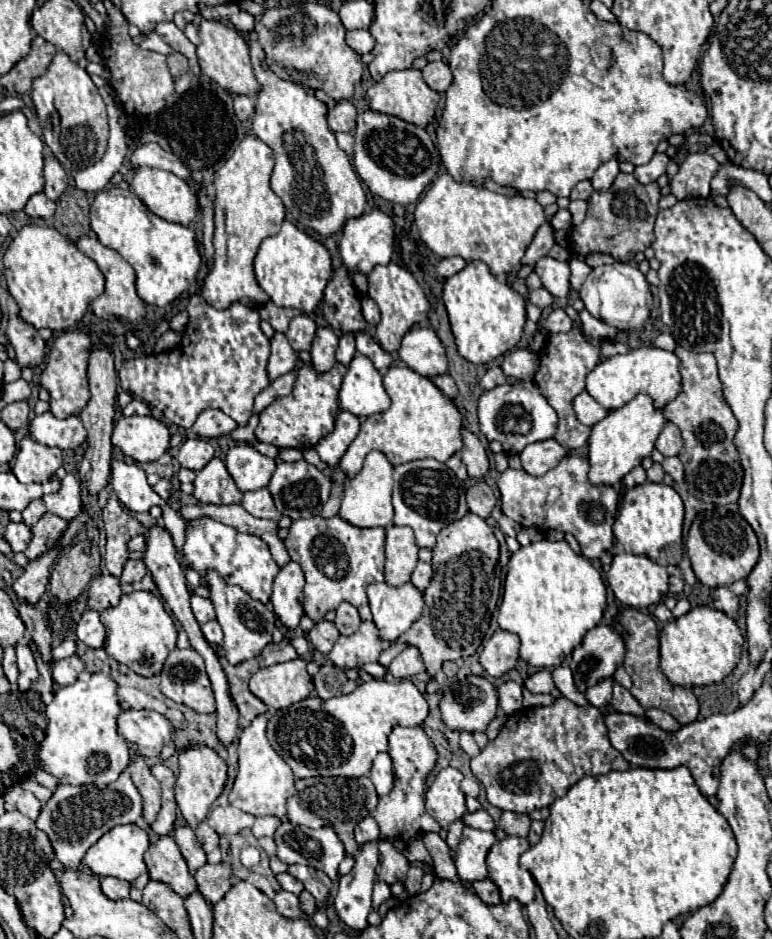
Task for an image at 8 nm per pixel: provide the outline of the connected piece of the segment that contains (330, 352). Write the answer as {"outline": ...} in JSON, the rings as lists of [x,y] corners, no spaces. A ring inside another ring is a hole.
{"outline":[[[317,328],[313,350],[311,350],[311,362],[315,372],[323,374],[335,366],[335,350],[337,350],[337,336],[329,328]]]}

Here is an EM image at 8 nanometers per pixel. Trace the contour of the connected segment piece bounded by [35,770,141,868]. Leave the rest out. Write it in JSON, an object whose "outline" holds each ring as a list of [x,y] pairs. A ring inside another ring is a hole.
{"outline":[[[125,770],[115,782],[99,790],[95,784],[85,786],[57,786],[49,802],[41,808],[35,826],[43,830],[55,850],[55,858],[65,868],[77,868],[85,852],[111,828],[119,824],[133,824],[141,818],[141,796]]]}

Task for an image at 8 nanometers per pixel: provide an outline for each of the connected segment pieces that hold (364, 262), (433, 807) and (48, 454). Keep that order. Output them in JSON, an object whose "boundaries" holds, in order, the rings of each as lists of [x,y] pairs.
{"boundaries":[[[[371,210],[371,214],[347,220],[343,228],[343,238],[339,244],[339,252],[347,270],[369,274],[377,264],[389,264],[393,254],[393,220],[381,210]]],[[[441,768],[425,794],[427,812],[441,824],[441,828],[449,828],[451,822],[463,818],[467,812],[465,808],[465,794],[459,788],[463,774],[457,768]]],[[[23,438],[19,442],[19,452],[15,456],[15,464],[11,472],[19,482],[49,482],[59,468],[63,466],[63,450],[51,448],[35,442],[33,438]]]]}

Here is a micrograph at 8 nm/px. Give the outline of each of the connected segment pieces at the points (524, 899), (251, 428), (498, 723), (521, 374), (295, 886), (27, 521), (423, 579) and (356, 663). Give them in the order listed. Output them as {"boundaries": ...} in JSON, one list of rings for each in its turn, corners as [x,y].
{"boundaries":[[[[507,836],[489,850],[489,878],[499,886],[503,902],[517,898],[525,906],[535,899],[536,881],[519,866],[519,856],[527,850],[529,842],[519,836]]],[[[253,414],[249,418],[249,422],[245,426],[237,426],[229,436],[235,440],[235,442],[247,442],[247,444],[257,444],[257,438],[255,438],[255,426],[257,426],[259,418]]],[[[499,710],[499,712],[497,712],[497,716],[489,722],[489,726],[487,726],[487,730],[485,730],[485,734],[489,736],[489,740],[493,740],[493,738],[499,734],[499,730],[501,730],[501,726],[503,726],[503,722],[505,722],[505,720],[507,720],[507,716]]],[[[513,348],[509,354],[505,354],[501,368],[507,376],[517,380],[533,380],[535,372],[539,370],[539,358],[527,348]]],[[[279,874],[277,880],[279,880],[281,888],[287,890],[287,892],[293,892],[293,894],[297,894],[297,896],[303,892],[303,884],[301,884],[297,878],[293,878],[291,874]]],[[[33,500],[25,510],[23,510],[23,524],[33,526],[43,514],[45,514],[45,504],[41,500]]],[[[419,562],[413,576],[411,576],[411,584],[417,588],[417,590],[425,590],[431,582],[431,576],[433,576],[433,570],[431,570],[431,564],[425,564],[425,562]]],[[[363,622],[361,628],[351,636],[341,636],[333,650],[329,652],[329,660],[341,670],[361,668],[367,662],[377,662],[381,650],[391,646],[377,636],[377,628],[373,622]]]]}

